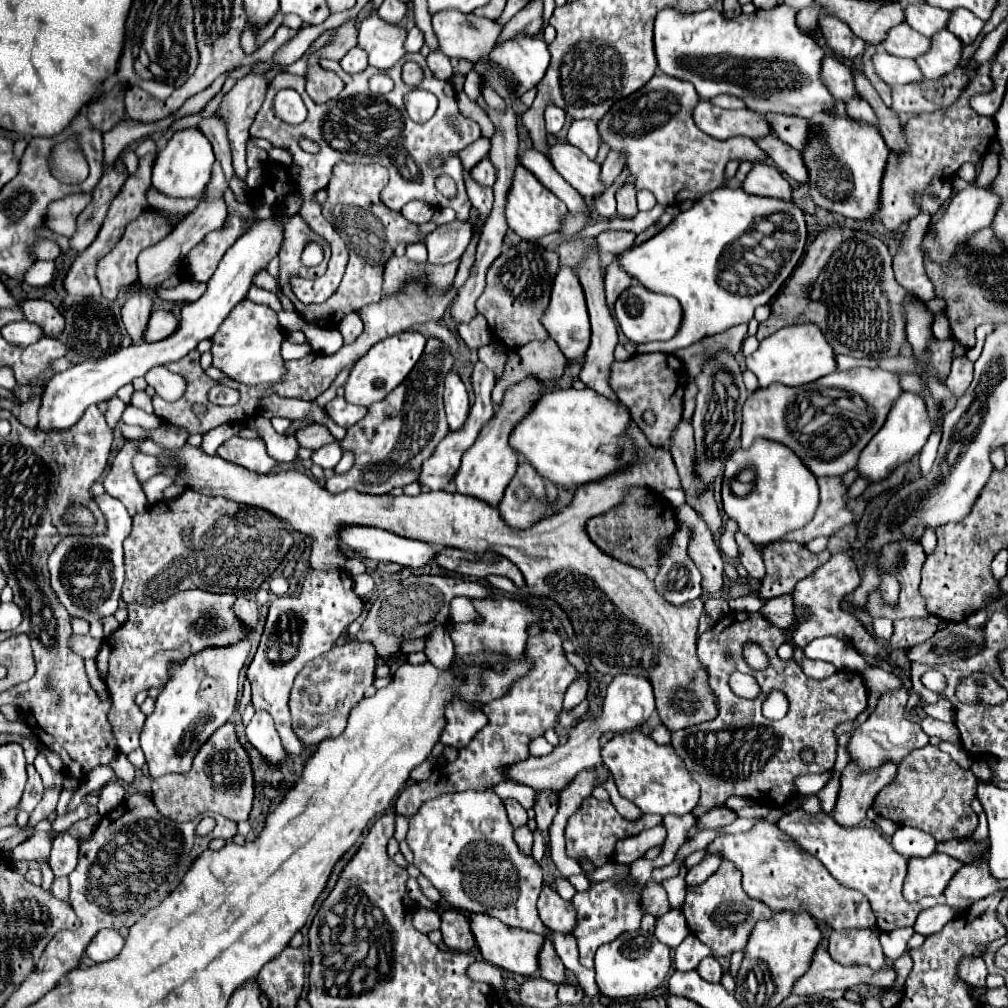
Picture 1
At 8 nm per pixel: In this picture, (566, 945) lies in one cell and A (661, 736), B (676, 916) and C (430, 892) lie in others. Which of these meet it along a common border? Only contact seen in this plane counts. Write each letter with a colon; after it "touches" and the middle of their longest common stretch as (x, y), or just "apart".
A: apart
B: apart
C: touches (432, 884)

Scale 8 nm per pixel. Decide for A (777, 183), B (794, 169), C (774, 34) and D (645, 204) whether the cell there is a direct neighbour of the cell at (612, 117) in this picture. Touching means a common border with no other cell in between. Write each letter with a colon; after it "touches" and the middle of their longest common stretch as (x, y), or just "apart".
A: touches (760, 161)
B: touches (761, 149)
C: touches (682, 80)
D: touches (650, 192)

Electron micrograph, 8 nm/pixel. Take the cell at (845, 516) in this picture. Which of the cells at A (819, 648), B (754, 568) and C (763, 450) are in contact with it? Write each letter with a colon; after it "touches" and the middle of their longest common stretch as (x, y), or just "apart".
A: apart
B: apart
C: touches (814, 513)

